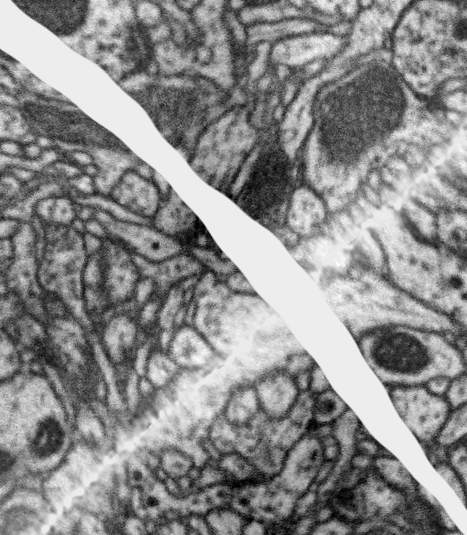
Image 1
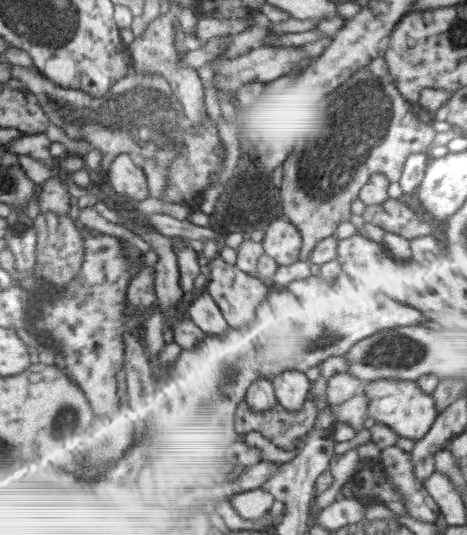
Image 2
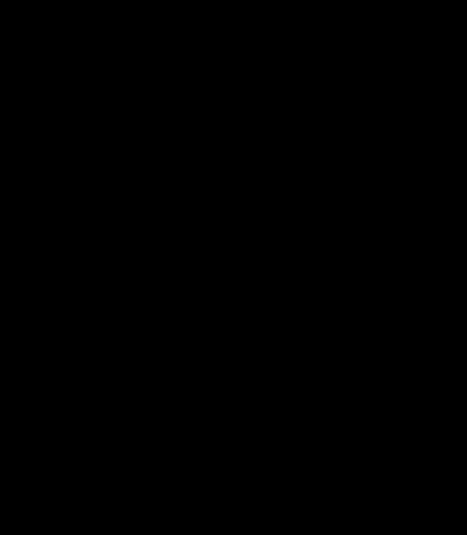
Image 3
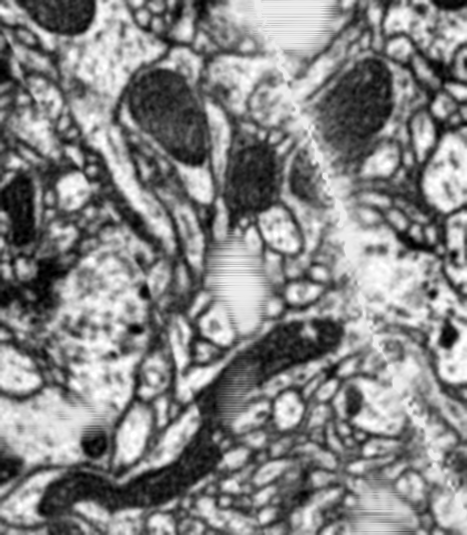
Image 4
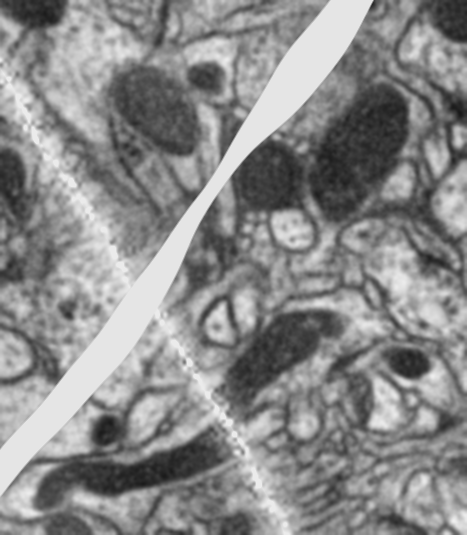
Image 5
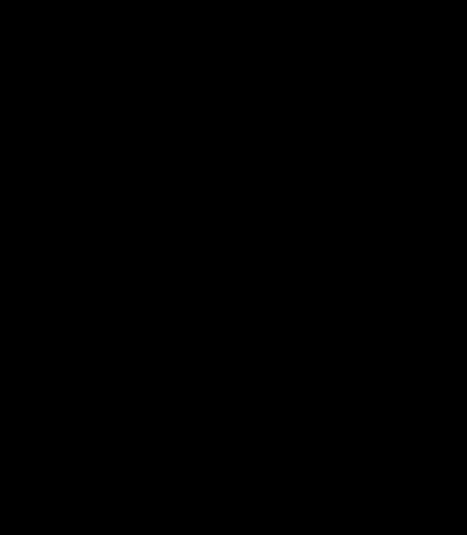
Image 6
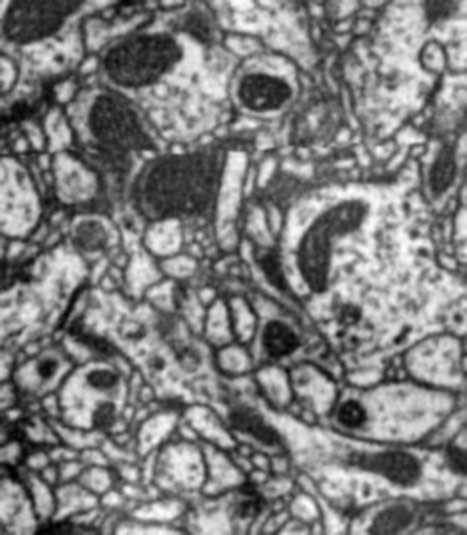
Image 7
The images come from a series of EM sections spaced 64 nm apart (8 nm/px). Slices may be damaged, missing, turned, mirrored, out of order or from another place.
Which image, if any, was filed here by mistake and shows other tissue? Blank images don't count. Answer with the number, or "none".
none

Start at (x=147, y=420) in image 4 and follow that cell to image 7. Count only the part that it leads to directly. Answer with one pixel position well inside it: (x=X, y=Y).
(x=314, y=391)

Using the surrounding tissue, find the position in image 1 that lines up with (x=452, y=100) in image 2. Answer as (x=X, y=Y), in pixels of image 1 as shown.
(x=460, y=91)

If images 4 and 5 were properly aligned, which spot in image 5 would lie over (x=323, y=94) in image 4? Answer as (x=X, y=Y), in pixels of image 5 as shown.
(x=343, y=107)

